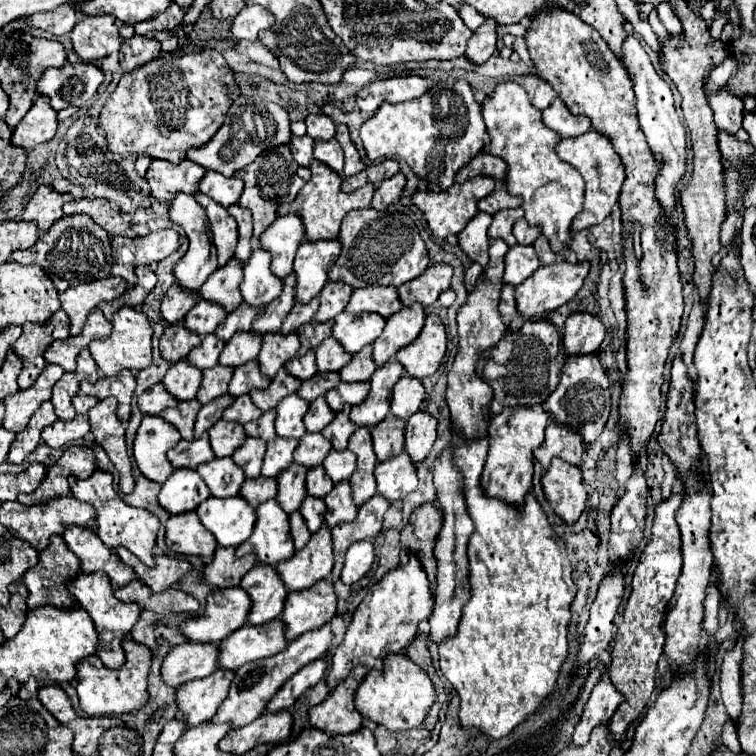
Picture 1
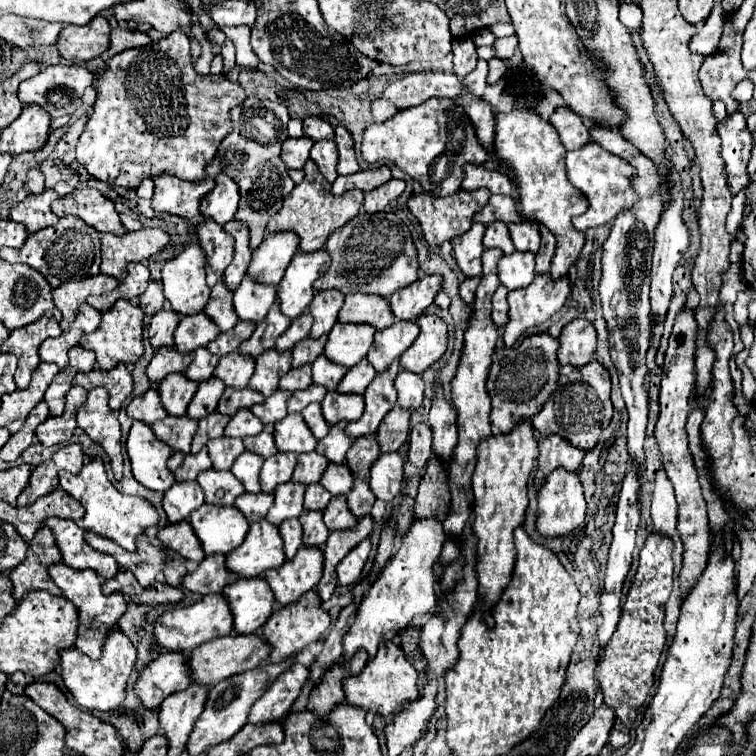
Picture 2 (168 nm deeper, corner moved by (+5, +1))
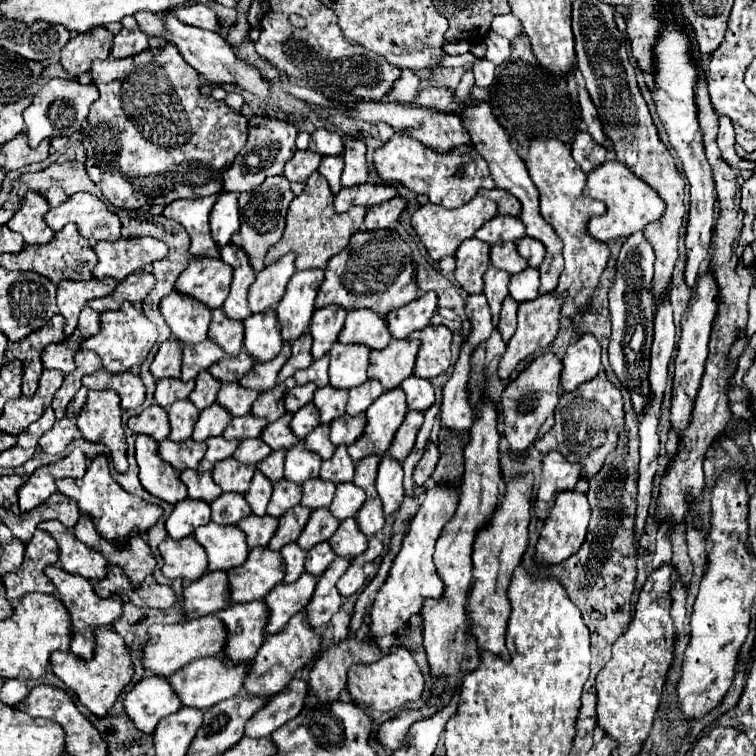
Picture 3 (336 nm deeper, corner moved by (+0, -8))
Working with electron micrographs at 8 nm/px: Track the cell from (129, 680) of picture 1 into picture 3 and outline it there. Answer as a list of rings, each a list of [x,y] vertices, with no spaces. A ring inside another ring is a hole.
[[[100,627],[94,631],[96,637],[96,647],[94,647],[94,657],[90,661],[84,661],[70,651],[54,651],[50,665],[52,673],[64,681],[64,685],[78,697],[78,701],[88,707],[96,717],[104,717],[106,711],[114,705],[116,697],[122,693],[122,689],[130,683],[132,679],[132,661],[130,653],[124,647],[124,639],[116,635],[116,631]]]

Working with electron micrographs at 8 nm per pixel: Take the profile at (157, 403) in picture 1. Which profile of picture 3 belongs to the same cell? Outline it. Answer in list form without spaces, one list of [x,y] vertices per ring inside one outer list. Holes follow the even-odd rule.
[[[152,405],[148,409],[144,409],[140,415],[134,415],[128,419],[126,423],[134,433],[140,435],[148,435],[156,441],[160,439],[168,439],[168,431],[170,431],[170,423],[168,423],[168,415],[164,409],[160,409],[158,405]]]

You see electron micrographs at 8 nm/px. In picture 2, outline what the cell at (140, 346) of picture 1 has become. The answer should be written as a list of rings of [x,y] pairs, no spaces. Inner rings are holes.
[[[117,300],[111,306],[111,310],[103,312],[101,326],[95,332],[83,336],[79,344],[83,348],[95,352],[99,370],[111,370],[119,362],[123,362],[123,364],[135,364],[143,356],[143,352],[145,352],[145,346],[143,346],[143,340],[141,340],[143,316],[145,314],[139,310],[139,306],[133,306],[129,300]]]

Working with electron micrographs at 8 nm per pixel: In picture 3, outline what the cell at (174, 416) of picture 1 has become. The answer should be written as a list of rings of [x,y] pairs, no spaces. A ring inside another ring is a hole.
[[[192,439],[184,441],[184,443],[176,443],[176,441],[162,441],[160,443],[160,457],[172,465],[176,471],[184,471],[184,469],[198,469],[200,459],[204,457],[206,451],[206,443],[196,443]]]

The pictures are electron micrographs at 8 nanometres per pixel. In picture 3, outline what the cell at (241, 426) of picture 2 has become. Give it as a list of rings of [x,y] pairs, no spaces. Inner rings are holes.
[[[260,437],[244,439],[244,441],[240,441],[240,445],[238,445],[236,453],[234,453],[234,459],[244,463],[244,465],[256,465],[256,463],[264,461],[270,455],[270,451],[272,449]]]

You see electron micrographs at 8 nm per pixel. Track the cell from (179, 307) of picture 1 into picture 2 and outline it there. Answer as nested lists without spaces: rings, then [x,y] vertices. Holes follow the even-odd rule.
[[[161,310],[159,314],[155,314],[151,318],[149,324],[149,342],[153,344],[153,348],[161,348],[161,346],[173,346],[173,332],[179,324],[179,316],[173,310]]]

